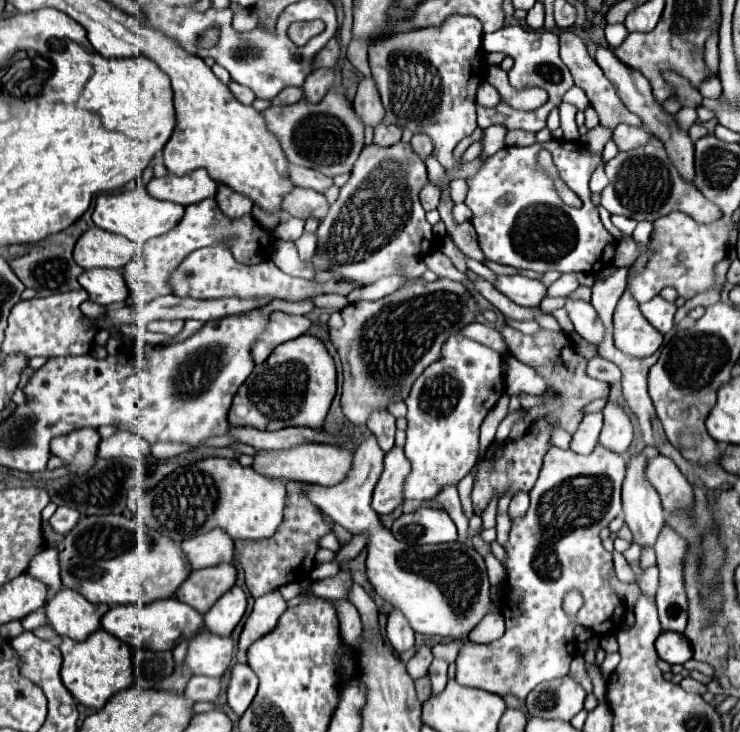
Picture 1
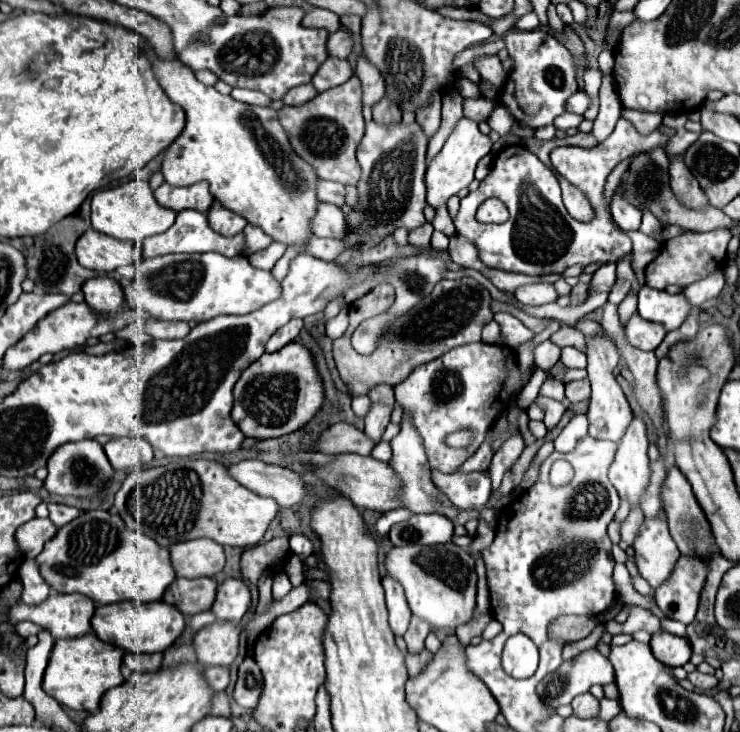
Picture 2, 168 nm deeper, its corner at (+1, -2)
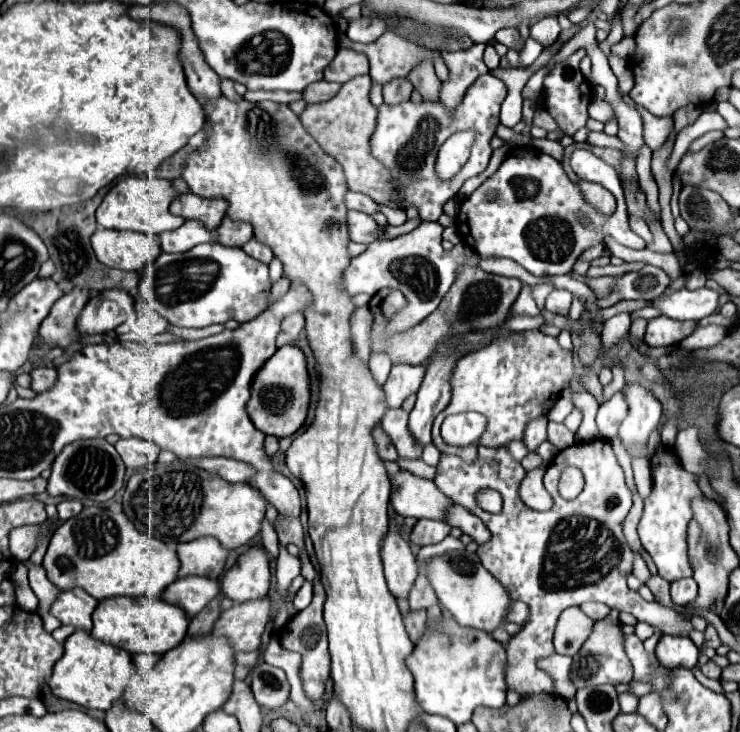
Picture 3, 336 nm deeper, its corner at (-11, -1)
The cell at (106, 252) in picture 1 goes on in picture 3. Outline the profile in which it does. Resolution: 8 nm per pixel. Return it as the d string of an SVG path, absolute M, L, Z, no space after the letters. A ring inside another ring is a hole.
M98 227L92 235L92 249L100 263L122 271L140 271L160 255L156 237L138 231L110 231Z

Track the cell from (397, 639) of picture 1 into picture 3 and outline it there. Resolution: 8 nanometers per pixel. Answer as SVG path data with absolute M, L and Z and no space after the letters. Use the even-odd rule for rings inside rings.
M392 519L388 523L388 531L382 539L380 555L384 561L384 573L386 573L386 581L388 581L392 595L406 599L408 591L416 579L416 563L414 563L410 545L402 535L400 525Z

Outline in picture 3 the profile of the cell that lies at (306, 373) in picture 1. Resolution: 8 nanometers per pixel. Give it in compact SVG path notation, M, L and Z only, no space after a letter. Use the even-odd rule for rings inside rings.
M284 345L256 373L252 383L252 397L246 405L248 415L256 429L260 429L264 435L274 435L280 439L296 433L302 427L308 413L308 403L310 403L310 379L306 371L304 353L296 345Z

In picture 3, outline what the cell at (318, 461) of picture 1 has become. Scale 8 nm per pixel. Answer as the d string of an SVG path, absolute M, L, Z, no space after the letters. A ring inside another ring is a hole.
M398 471L396 477L392 477L392 493L390 493L390 503L396 509L398 515L402 517L416 517L416 519L438 519L446 521L448 513L448 503L452 503L430 479L416 477L408 471Z

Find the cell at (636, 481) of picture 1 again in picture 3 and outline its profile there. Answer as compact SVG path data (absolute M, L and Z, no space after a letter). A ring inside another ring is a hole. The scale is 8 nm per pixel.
M626 383L622 393L628 403L628 417L620 425L620 437L624 441L624 447L646 443L652 429L656 429L660 423L660 401L652 395L648 387L638 383Z

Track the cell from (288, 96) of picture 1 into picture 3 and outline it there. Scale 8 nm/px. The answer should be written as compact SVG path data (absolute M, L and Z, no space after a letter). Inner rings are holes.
M316 81L304 89L304 99L308 103L322 103L332 99L340 91L340 83L328 83L328 81Z

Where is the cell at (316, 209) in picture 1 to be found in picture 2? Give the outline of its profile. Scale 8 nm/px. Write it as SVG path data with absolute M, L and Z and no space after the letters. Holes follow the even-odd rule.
M318 202L316 214L310 220L310 228L312 228L314 236L340 238L346 232L346 228L344 228L344 212L334 204Z

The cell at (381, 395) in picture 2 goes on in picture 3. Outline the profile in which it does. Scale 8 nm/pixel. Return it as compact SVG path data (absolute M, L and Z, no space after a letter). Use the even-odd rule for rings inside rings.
M372 353L368 365L370 365L370 371L372 371L372 375L376 377L376 381L382 385L382 383L388 379L388 371L390 371L390 367L392 367L390 357L388 357L386 353Z

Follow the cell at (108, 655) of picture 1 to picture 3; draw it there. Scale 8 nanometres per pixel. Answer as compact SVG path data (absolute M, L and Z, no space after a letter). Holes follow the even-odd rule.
M76 631L64 643L64 655L56 661L54 671L48 679L50 691L66 701L72 701L84 709L102 709L106 711L118 701L132 677L132 655L120 647L100 643L92 639L88 631Z

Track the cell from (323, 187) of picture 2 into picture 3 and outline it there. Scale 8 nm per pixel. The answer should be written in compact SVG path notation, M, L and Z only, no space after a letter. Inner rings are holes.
M348 193L348 209L354 209L354 211L362 211L362 213L368 213L368 215L374 215L380 211L380 205L376 201L372 201L368 195L360 195L360 193Z

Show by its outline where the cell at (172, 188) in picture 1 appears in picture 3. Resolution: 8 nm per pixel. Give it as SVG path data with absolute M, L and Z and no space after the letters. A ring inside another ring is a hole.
M184 193L170 205L172 215L180 215L184 219L196 219L210 231L216 231L216 227L226 215L226 209L228 203L224 199L204 199L194 193Z

